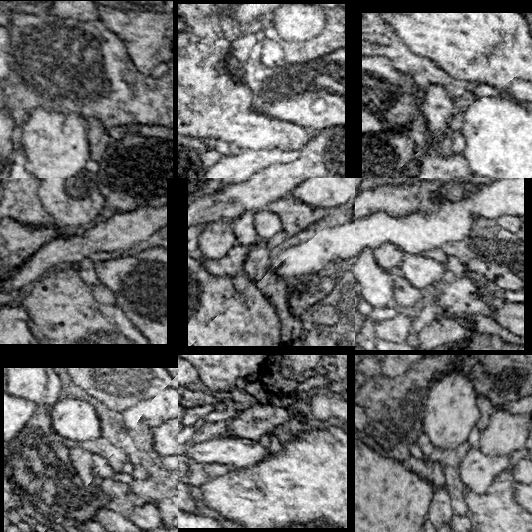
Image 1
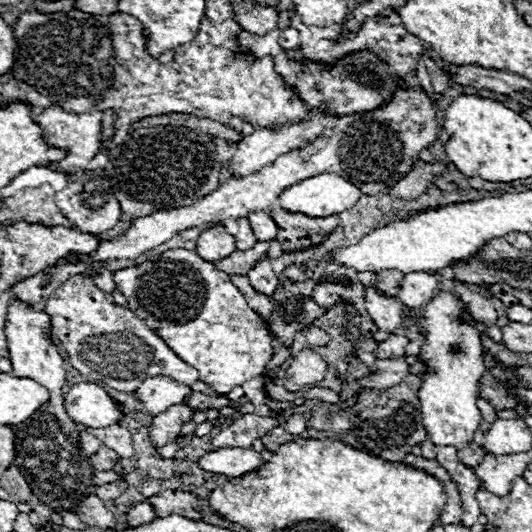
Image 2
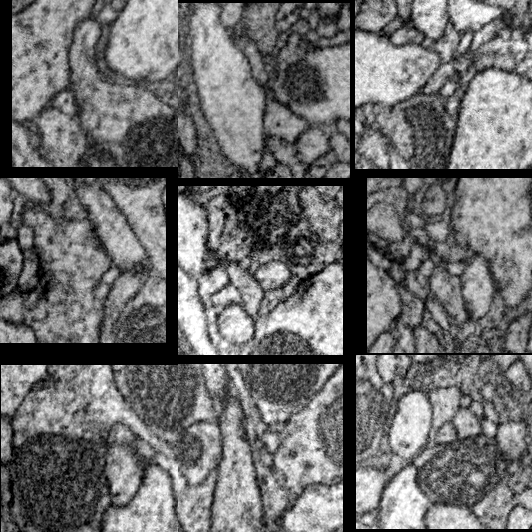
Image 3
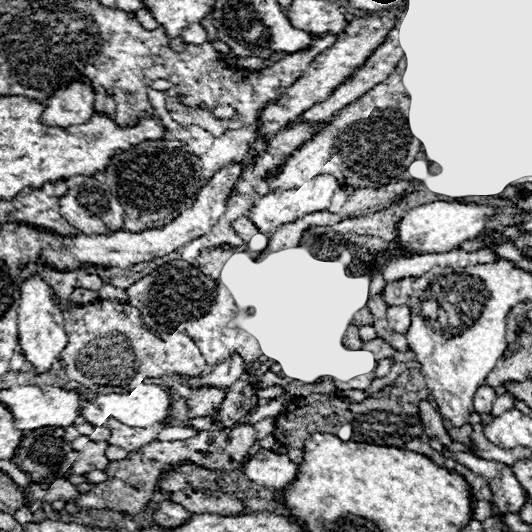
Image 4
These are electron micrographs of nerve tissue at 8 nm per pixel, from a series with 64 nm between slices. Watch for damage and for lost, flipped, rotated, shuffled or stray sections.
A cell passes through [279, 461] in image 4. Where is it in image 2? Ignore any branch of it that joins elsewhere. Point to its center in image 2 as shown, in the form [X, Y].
[234, 462]

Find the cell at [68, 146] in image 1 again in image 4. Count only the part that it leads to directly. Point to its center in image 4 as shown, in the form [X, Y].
[73, 105]

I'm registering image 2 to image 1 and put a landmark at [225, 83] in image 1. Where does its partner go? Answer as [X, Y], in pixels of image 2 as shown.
[240, 62]

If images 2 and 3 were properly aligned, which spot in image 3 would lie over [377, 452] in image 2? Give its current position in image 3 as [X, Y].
[449, 143]

